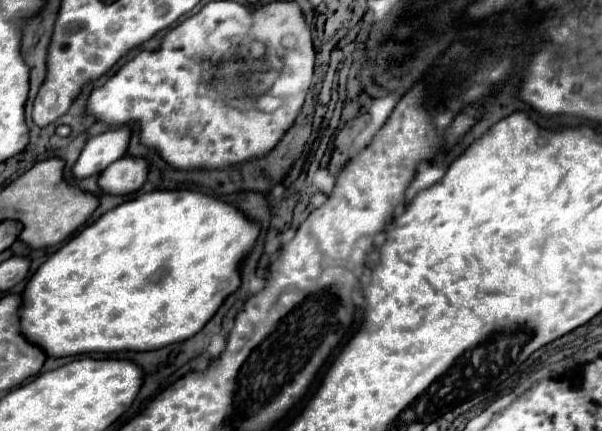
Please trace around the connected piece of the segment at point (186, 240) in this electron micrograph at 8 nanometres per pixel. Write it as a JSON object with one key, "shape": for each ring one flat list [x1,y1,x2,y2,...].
{"shape":[[153,191,141,195,141,199,131,199,105,215,101,215,95,223,87,225,83,231,79,231,69,243,65,243,57,253,53,253,27,281,25,289,21,291,21,333,29,339,29,343,35,343,37,347,45,349,47,357,67,357,67,355,81,355,81,353,119,353,119,351,153,351,161,349,171,343,185,341,199,333,205,323,215,315,215,311,221,307,225,297,233,293,241,285,239,277,239,265,245,259,245,255,253,249,259,235,259,223,249,221,241,211,235,207,197,193,197,191]]}

